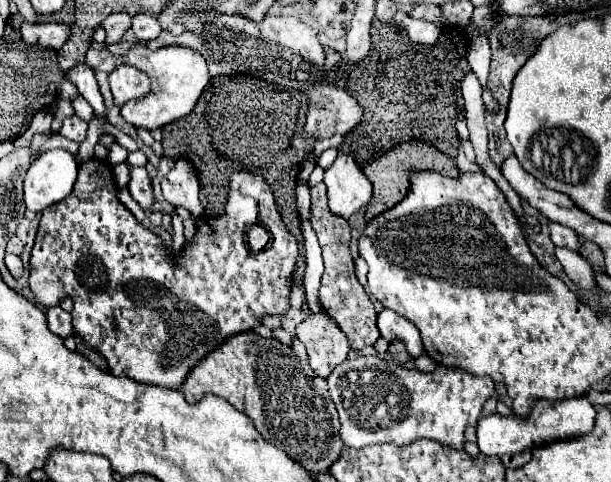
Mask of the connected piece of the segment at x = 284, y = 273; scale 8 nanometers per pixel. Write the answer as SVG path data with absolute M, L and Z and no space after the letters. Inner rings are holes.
M87 160L81 164L83 168L87 166L93 166L95 172L79 172L77 176L77 182L73 186L73 194L69 194L69 198L63 198L61 202L55 202L53 206L49 206L43 216L41 216L41 222L39 222L39 230L37 230L37 238L35 238L35 246L31 250L31 274L29 274L29 286L31 286L31 292L35 294L35 298L51 308L55 304L59 304L65 296L73 298L73 328L75 332L87 342L87 346L99 350L107 362L109 362L109 368L115 376L127 376L131 380L137 380L141 384L157 384L157 386L163 386L163 388L179 388L181 382L185 380L185 374L191 370L193 364L197 364L205 354L209 354L217 344L221 344L225 338L233 336L233 334L239 334L239 332L249 332L251 328L259 326L259 320L263 314L283 314L287 310L287 296L291 292L291 272L295 268L295 262L297 262L297 254L299 254L299 248L297 248L297 240L287 232L279 212L277 212L277 206L275 206L275 198L273 198L273 192L269 188L269 184L261 178L260 175L254 172L247 172L244 170L237 171L229 178L229 192L227 202L225 205L225 212L223 216L219 218L207 218L203 216L203 220L199 222L199 228L195 232L195 238L191 242L185 242L183 246L183 252L179 252L177 256L173 256L173 260L169 258L167 250L165 250L165 242L155 236L151 230L147 230L143 224L139 224L135 220L135 216L119 202L117 198L117 184L115 184L115 178L113 178L113 172L111 172L111 166L107 160ZM251 226L263 226L265 230L269 230L271 238L267 242L267 246L257 252L249 246L247 242L247 230ZM129 310L133 310L141 322L131 322L127 318Z

